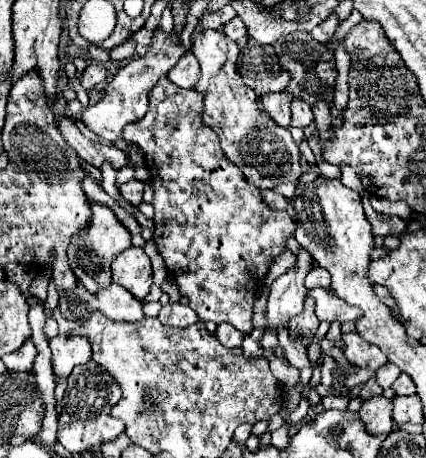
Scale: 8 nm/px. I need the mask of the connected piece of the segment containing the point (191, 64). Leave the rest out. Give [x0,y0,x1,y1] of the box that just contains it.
[168,51,200,89]

